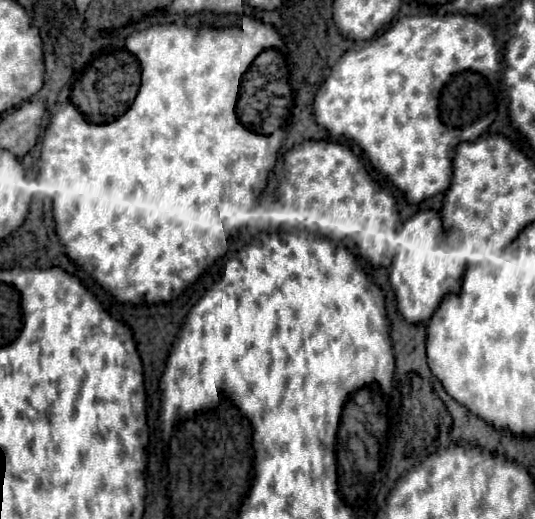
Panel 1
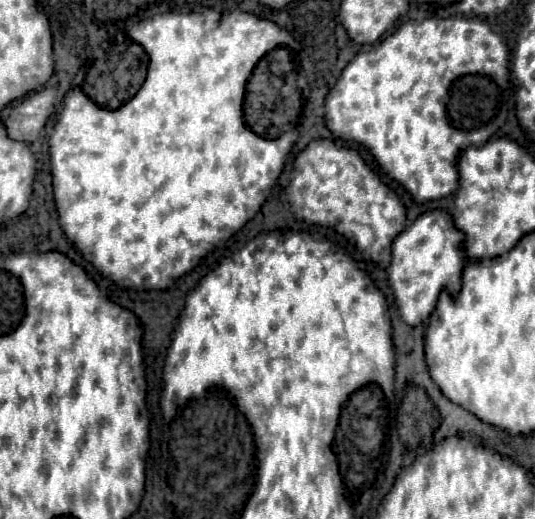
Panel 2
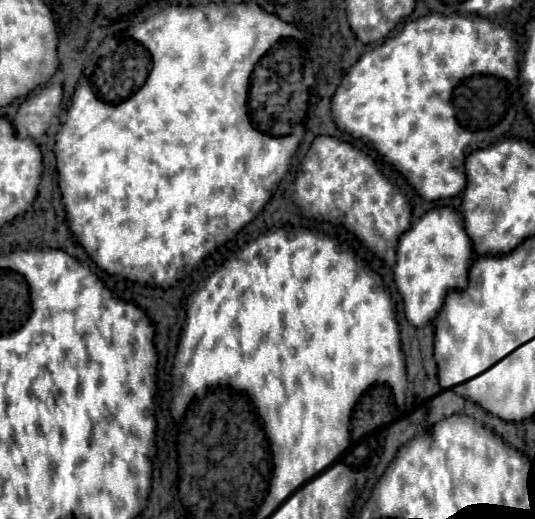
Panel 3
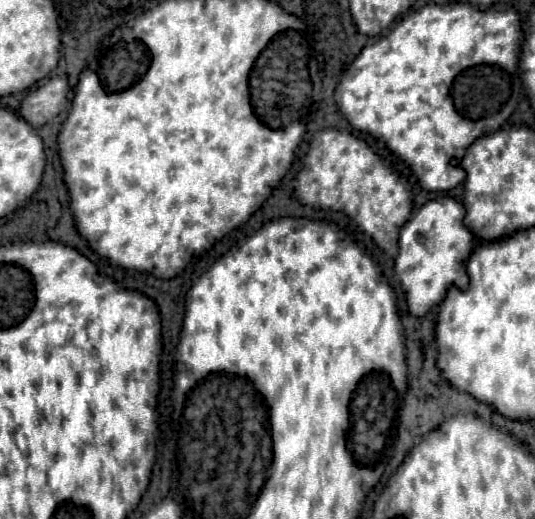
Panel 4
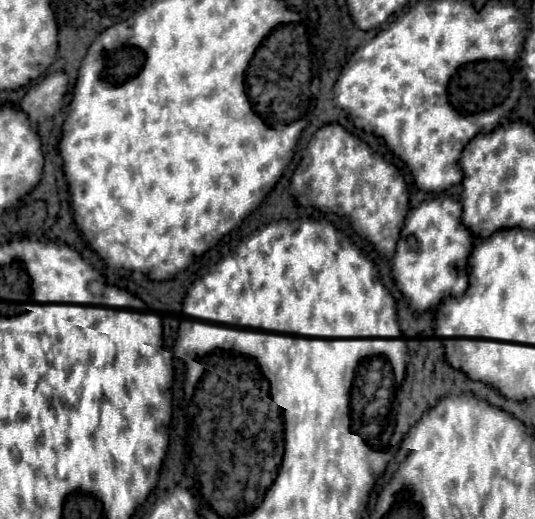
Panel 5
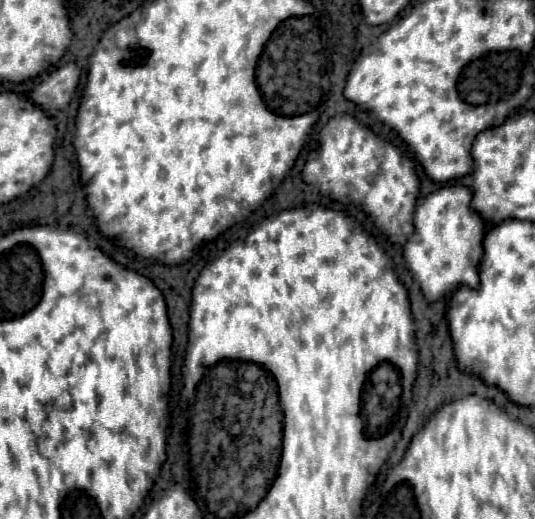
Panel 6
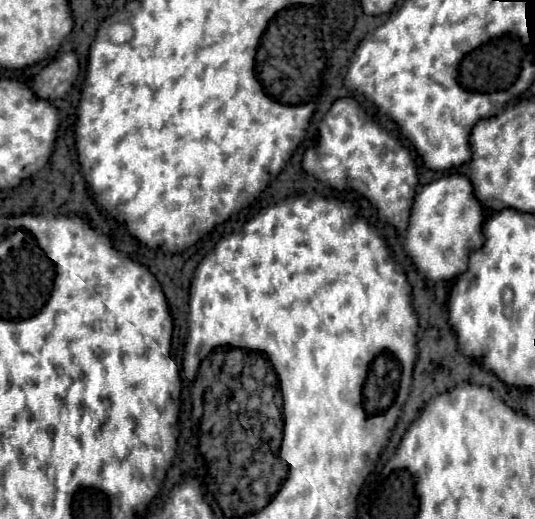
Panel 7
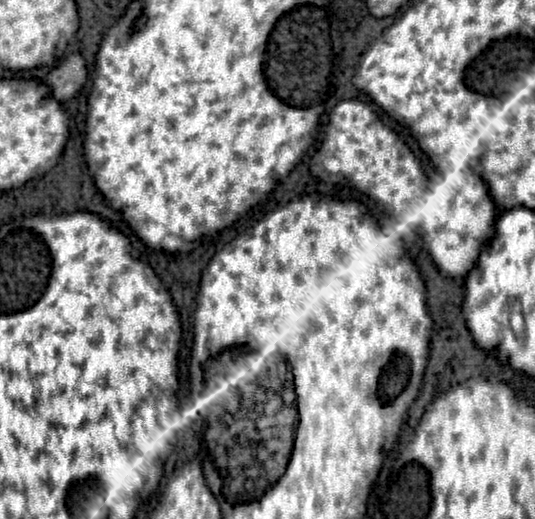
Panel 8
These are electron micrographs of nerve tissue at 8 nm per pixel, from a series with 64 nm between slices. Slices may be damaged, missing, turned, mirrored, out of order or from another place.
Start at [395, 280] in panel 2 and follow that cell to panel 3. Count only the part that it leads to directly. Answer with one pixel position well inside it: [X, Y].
[434, 257]

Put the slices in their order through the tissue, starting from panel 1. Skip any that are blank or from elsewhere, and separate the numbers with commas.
1, 2, 3, 4, 5, 6, 7, 8

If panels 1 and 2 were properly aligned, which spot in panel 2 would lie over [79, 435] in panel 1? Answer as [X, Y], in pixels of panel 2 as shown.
[75, 427]

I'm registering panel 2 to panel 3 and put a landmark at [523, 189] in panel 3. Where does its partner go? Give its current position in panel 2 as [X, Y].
[519, 183]

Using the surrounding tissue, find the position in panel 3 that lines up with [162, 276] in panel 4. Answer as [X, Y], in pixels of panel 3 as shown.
[164, 279]

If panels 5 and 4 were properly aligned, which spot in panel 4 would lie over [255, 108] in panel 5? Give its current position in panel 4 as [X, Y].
[261, 105]

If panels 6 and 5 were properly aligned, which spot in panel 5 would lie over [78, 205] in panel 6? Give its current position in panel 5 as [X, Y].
[71, 209]

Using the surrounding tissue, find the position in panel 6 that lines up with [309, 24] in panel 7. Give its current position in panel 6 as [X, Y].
[314, 29]

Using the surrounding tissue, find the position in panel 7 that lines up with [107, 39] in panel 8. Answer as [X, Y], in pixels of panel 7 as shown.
[105, 31]

